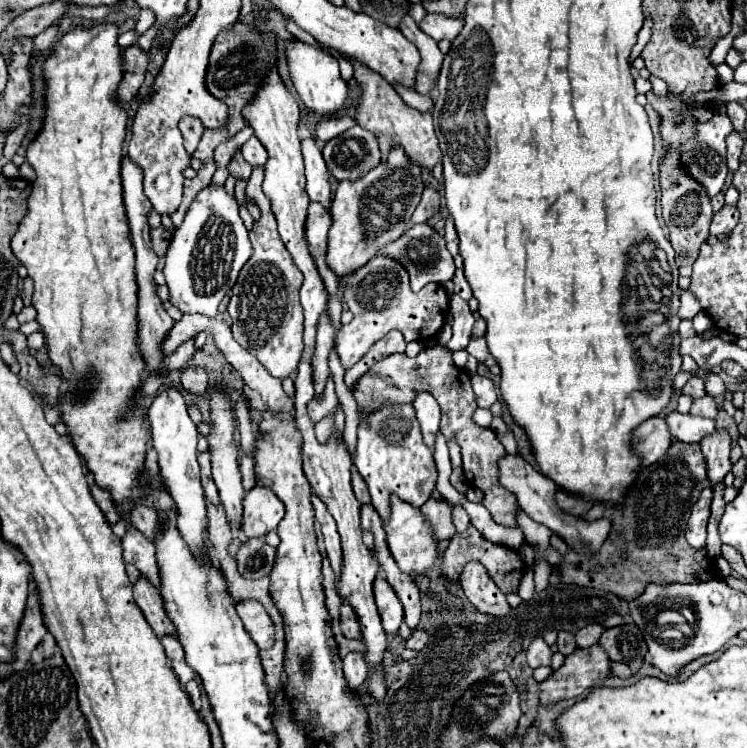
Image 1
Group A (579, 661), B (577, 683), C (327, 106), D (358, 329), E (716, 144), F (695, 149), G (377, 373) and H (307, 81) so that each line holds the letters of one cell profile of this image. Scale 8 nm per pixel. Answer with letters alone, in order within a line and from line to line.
A B
C H
D
E F
G

